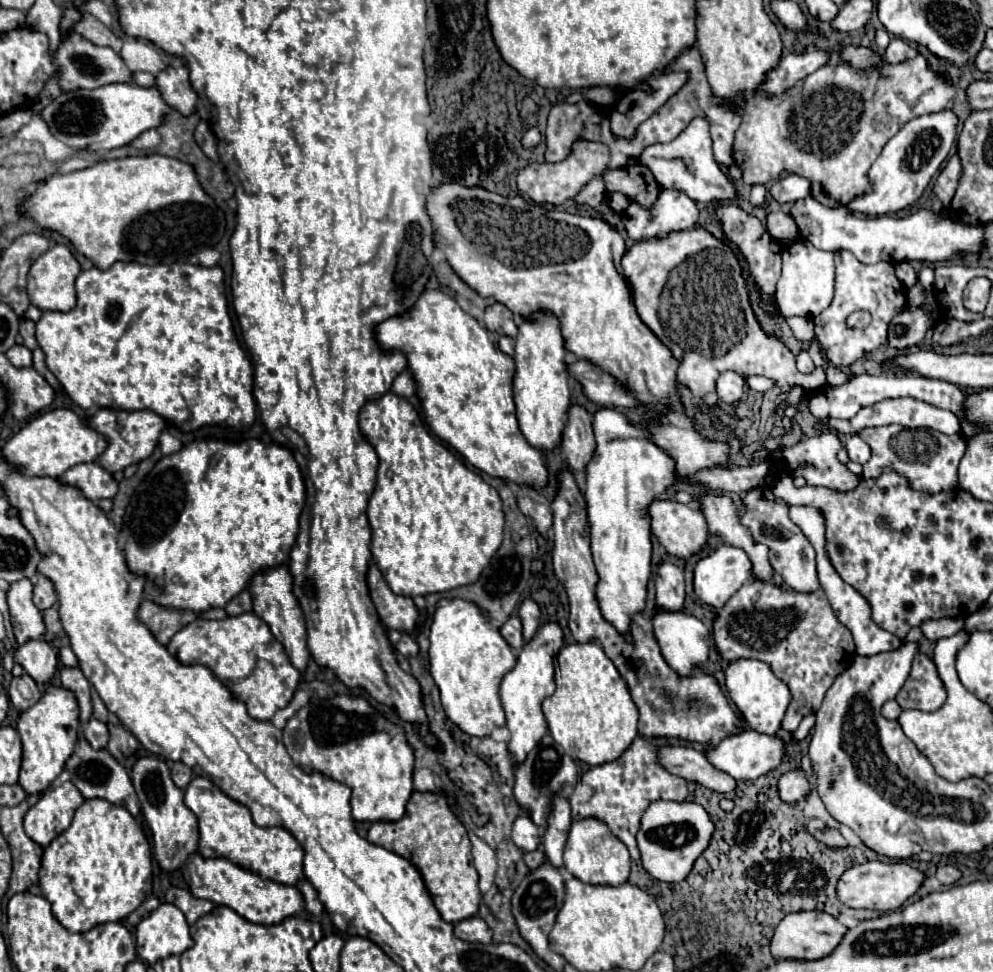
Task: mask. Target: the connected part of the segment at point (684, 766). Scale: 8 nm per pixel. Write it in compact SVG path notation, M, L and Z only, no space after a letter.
M657 746L657 760L667 772L681 776L685 780L699 782L715 792L729 794L735 790L733 778L729 778L727 774L721 774L719 770L713 770L713 766L709 766L707 758L695 748Z

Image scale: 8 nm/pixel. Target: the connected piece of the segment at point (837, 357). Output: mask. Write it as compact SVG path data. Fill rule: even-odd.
M847 250L835 252L835 296L829 308L821 312L821 322L815 324L815 336L821 344L821 348L827 354L827 360L841 368L851 366L855 360L863 358L871 350L879 348L887 342L887 326L895 314L899 314L905 308L905 286L901 280L897 280L893 272L893 264L889 262L877 262L877 264L863 264ZM855 310L867 310L871 314L871 324L863 330L847 328L845 320Z

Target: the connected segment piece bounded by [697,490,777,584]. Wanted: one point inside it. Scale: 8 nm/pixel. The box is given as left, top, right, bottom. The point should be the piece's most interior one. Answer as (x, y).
(723, 520)

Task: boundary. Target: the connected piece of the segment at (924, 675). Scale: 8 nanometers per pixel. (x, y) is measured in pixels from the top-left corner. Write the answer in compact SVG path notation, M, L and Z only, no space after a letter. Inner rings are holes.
M919 652L913 659L910 675L897 696L897 702L901 708L935 712L943 706L943 700L945 690L937 676L937 668L931 658Z

